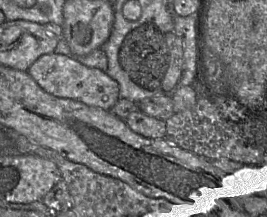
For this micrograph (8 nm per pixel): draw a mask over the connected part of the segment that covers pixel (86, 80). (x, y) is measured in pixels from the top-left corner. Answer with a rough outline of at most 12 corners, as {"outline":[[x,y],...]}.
{"outline":[[49,54],[27,71],[47,93],[114,115],[105,72]]}

